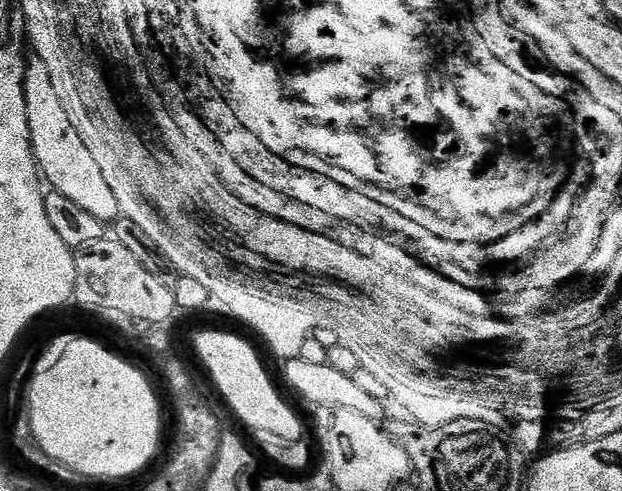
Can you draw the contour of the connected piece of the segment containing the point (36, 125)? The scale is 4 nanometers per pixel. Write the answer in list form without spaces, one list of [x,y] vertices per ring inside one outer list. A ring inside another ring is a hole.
[[[35,56],[29,57],[26,62],[24,95],[32,137],[32,155],[36,157],[43,181],[85,212],[90,212],[98,221],[111,224],[115,218],[119,219],[120,205],[114,197],[114,191],[110,189],[110,184],[106,184],[106,176],[102,176],[94,156],[86,152],[86,144],[82,136],[78,136],[78,128],[74,128],[70,116],[66,116],[66,108],[62,108],[62,100],[54,89],[54,80],[50,80],[50,68],[46,68],[46,64],[42,64],[42,60]]]

